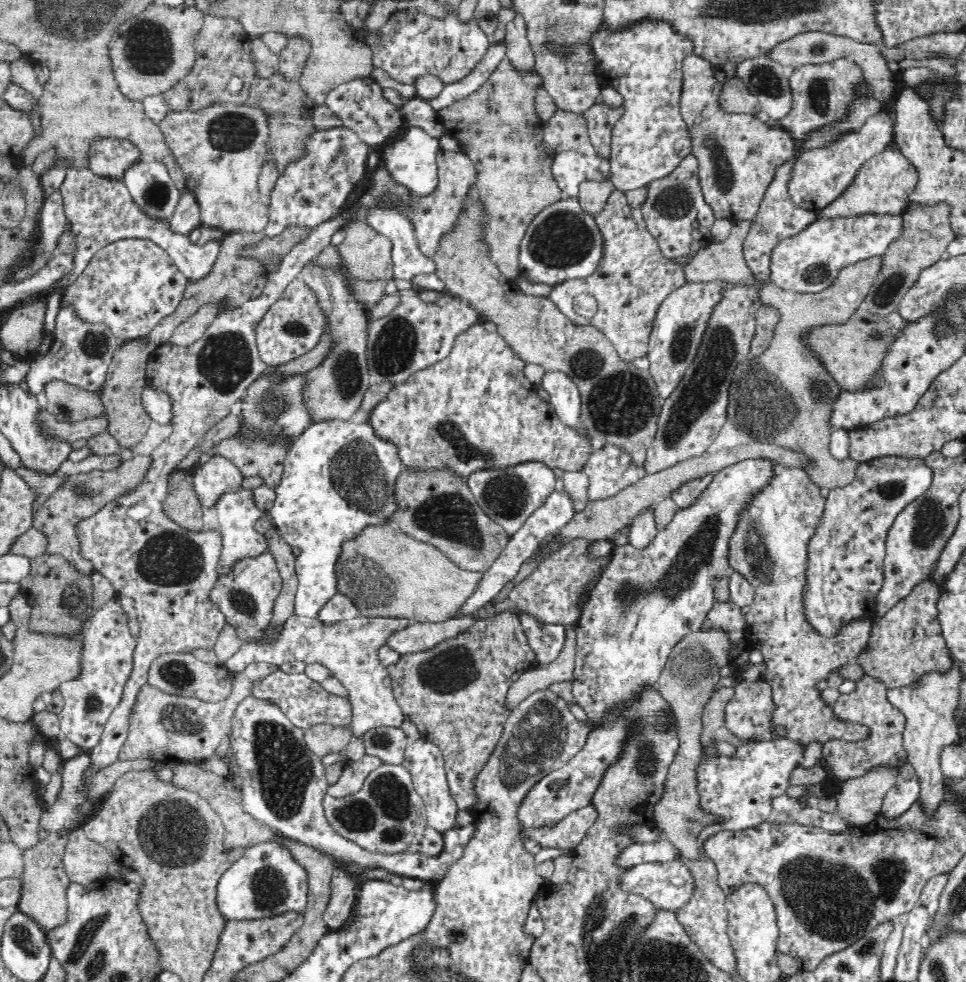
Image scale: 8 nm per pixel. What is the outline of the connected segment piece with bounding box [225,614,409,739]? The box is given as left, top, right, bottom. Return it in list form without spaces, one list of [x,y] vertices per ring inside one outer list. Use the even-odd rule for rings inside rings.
[[[292,614],[290,618],[286,618],[278,634],[273,634],[273,623],[268,623],[263,628],[262,638],[247,639],[246,643],[243,642],[239,652],[234,654],[225,666],[232,673],[242,672],[253,661],[273,664],[276,668],[294,661],[326,666],[331,676],[336,677],[348,691],[348,699],[352,705],[350,727],[353,730],[353,739],[358,739],[374,728],[398,728],[405,720],[392,692],[390,675],[386,672],[385,666],[376,660],[376,648],[387,645],[388,636],[392,636],[398,630],[404,630],[408,622],[406,618],[393,616],[357,616],[350,620],[325,623],[318,618]]]

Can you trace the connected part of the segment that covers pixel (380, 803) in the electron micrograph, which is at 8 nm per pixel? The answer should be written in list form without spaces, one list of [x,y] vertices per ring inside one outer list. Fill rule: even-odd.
[[[383,764],[367,776],[363,785],[357,794],[342,799],[324,796],[324,814],[338,834],[378,854],[421,852],[426,856],[438,856],[444,850],[444,835],[429,827],[423,800],[414,789],[407,768]]]

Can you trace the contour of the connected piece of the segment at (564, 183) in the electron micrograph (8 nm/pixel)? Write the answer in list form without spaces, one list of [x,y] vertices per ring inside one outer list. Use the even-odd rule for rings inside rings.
[[[562,150],[554,154],[554,179],[561,190],[562,199],[578,196],[578,188],[585,181],[611,182],[611,174],[602,174],[588,164],[587,157],[577,150]]]

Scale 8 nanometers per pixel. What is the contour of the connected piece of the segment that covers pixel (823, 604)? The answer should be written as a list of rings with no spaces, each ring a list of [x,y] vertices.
[[[880,457],[858,463],[850,484],[829,490],[819,528],[808,544],[807,588],[804,594],[804,615],[820,636],[834,636],[850,620],[875,616],[876,598],[884,582],[888,532],[902,510],[925,494],[932,481],[932,469],[922,458]]]

